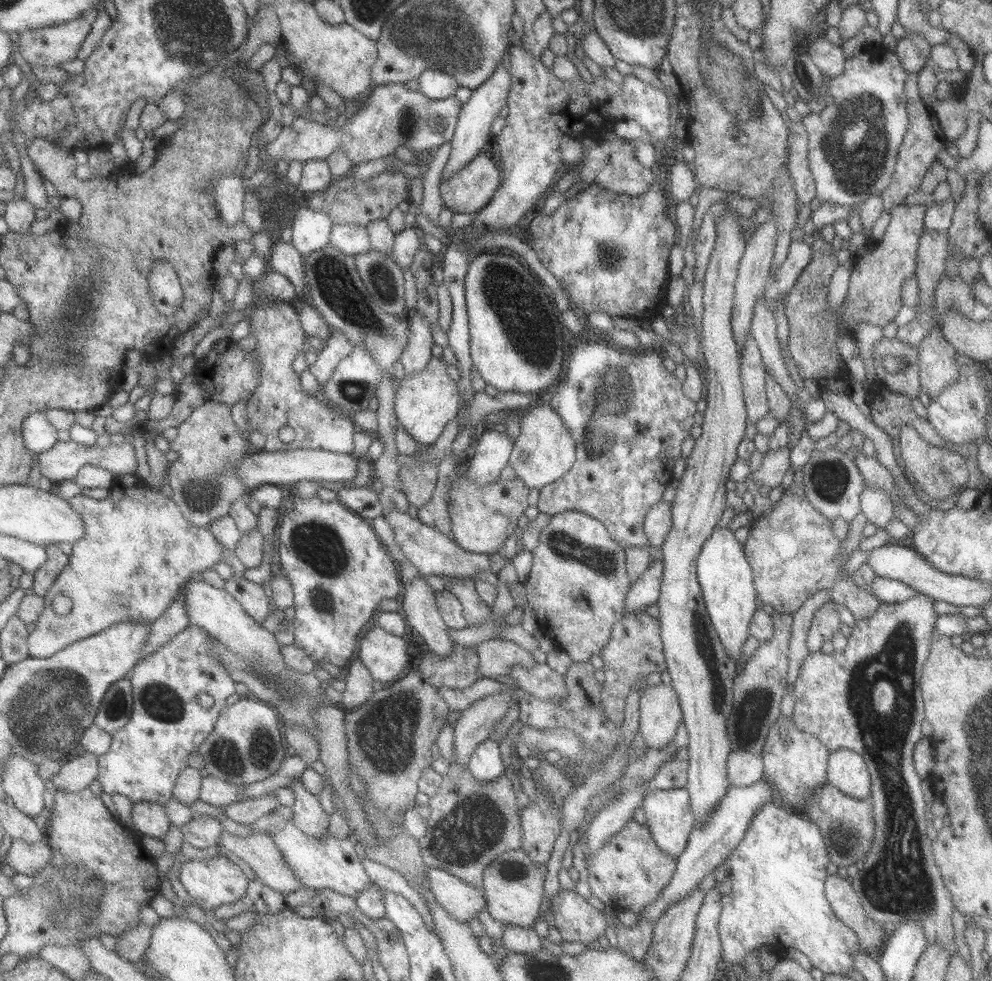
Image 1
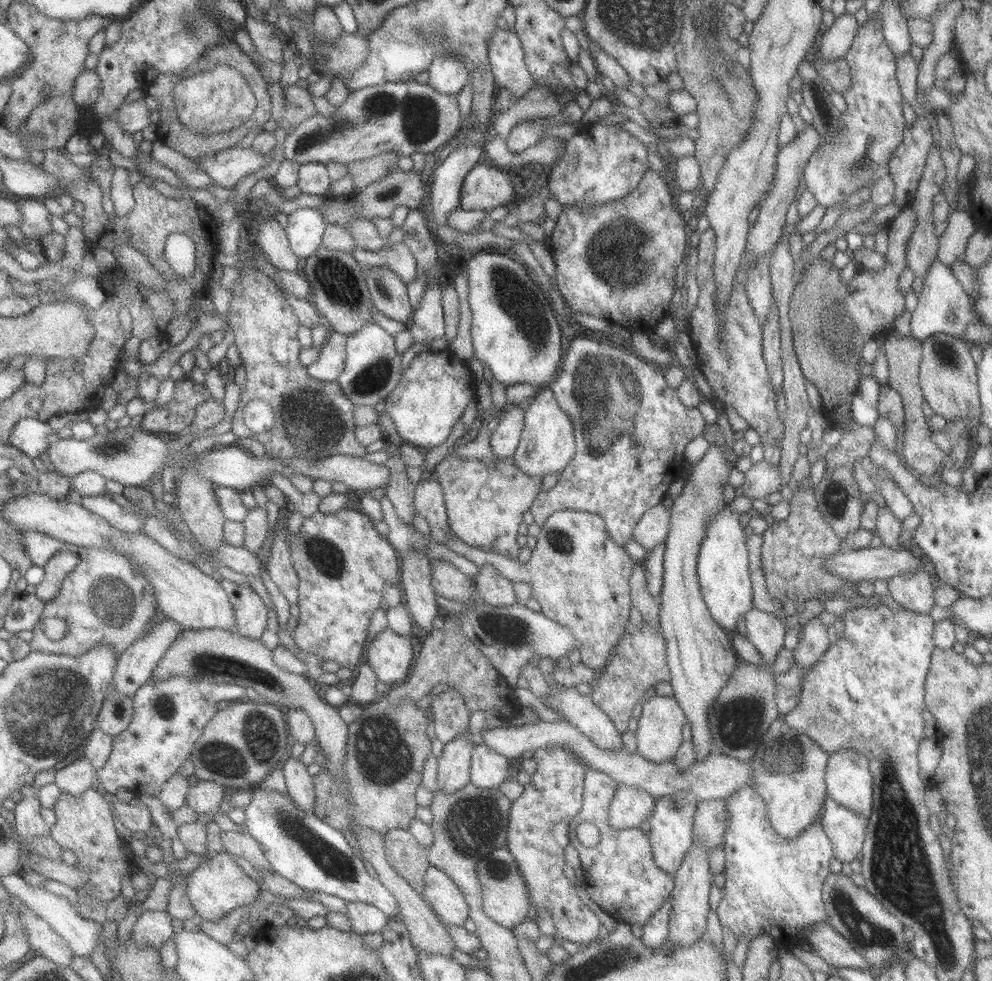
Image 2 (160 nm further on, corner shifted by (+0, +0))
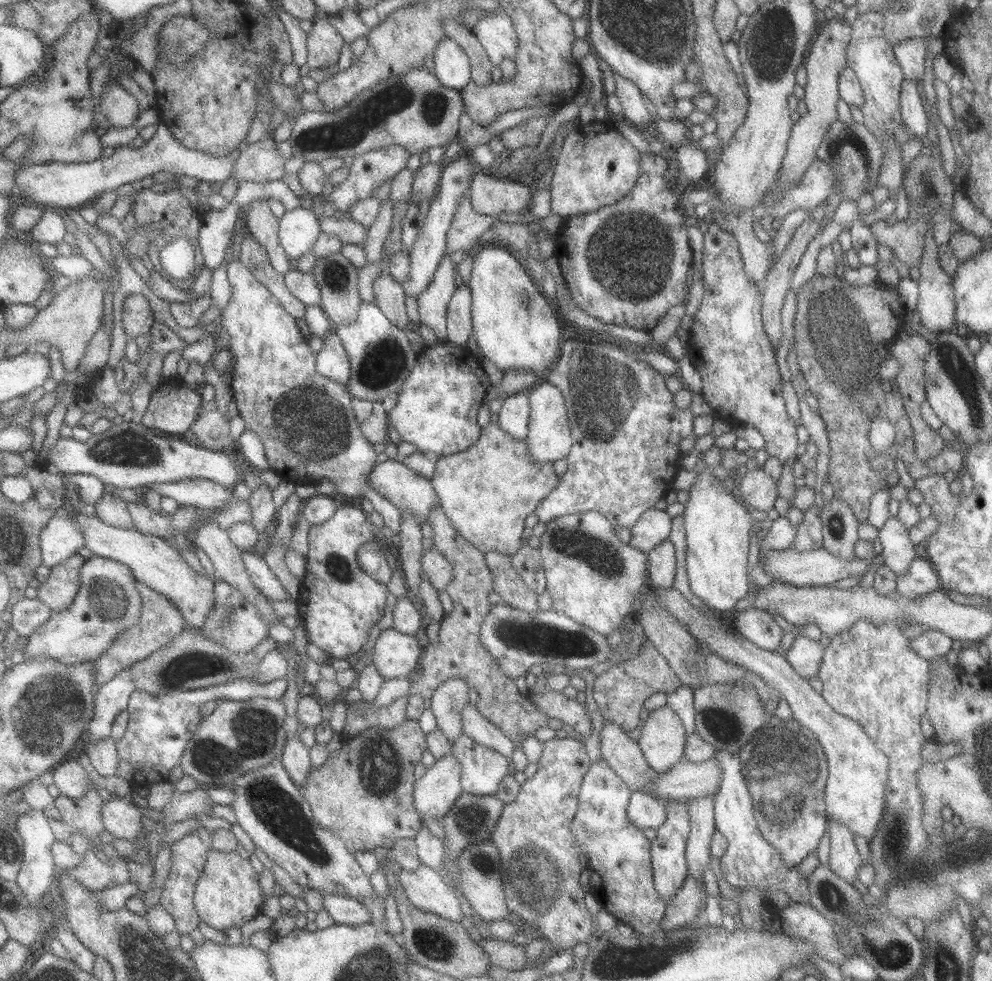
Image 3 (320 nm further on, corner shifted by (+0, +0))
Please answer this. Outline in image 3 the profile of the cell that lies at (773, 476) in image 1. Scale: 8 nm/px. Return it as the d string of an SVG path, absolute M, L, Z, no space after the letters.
M759 467L751 472L745 471L736 487L741 495L741 500L750 510L767 512L767 510L771 510L777 497L775 482Z

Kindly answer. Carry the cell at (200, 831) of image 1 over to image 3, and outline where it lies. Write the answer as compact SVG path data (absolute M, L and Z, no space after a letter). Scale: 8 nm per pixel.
M196 832L185 835L182 839L173 843L170 848L171 868L162 886L160 905L169 914L174 916L176 930L181 934L191 934L193 930L199 929L202 923L202 917L197 912L194 898L196 895L196 886L206 867L206 860L210 849L210 843L201 840Z

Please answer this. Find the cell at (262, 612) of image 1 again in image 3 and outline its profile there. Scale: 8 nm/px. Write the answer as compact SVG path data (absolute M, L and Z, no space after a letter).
M225 581L216 582L215 592L213 611L210 612L209 620L201 628L201 631L210 637L210 640L218 641L223 648L230 649L231 653L243 655L251 653L259 642L269 638L269 626L257 604L247 600L239 589L233 588Z

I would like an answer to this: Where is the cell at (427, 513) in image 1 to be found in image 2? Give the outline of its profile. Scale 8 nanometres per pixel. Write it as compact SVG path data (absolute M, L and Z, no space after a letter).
M554 512L547 518L547 522L541 525L539 536L535 537L535 547L531 550L529 562L521 562L518 558L512 559L509 556L475 548L462 541L453 532L448 536L445 546L478 567L491 565L509 580L529 583L533 587L533 598L540 604L540 611L551 617L551 620L569 628L575 635L584 666L593 670L602 669L609 654L612 654L611 647L625 633L625 624L629 622L629 614L633 610L629 580L633 574L635 561L629 558L622 545L615 544L613 537L607 532L606 520L592 512Z

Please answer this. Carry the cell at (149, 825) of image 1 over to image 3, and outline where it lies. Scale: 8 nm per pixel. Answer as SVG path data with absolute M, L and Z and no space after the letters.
M129 796L111 798L103 806L103 822L107 832L119 840L134 842L144 829L143 810Z

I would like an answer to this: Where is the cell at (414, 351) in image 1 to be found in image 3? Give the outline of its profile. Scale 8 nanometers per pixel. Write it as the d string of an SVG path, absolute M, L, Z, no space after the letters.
M444 257L430 287L418 296L421 324L431 328L438 342L447 342L448 304L457 288L457 266Z

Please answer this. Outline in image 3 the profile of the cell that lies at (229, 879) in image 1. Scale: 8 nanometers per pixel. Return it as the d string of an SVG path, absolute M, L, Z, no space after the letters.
M212 848L208 852L206 867L196 886L194 903L202 922L217 930L241 928L261 913L263 890L259 886L259 873L241 850L219 852Z

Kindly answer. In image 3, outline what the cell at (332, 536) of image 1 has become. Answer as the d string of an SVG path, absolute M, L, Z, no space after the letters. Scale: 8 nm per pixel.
M340 506L327 522L311 526L308 539L310 549L306 557L306 571L301 578L302 583L297 598L300 620L311 644L325 652L329 659L336 658L337 660L348 661L350 656L355 657L361 648L367 644L373 624L381 622L381 618L385 614L385 606L387 606L387 596L389 596L389 588L386 584L375 580L361 568L358 561L359 549L363 544L375 541L383 547L383 552L390 560L392 568L399 560L387 549L385 546L386 541L372 525L369 515L361 508L354 508L353 506Z

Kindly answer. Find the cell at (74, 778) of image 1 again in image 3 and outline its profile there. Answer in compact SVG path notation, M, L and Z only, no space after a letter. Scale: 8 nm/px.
M76 760L64 762L54 770L54 785L59 788L62 796L77 800L88 791L89 776L87 774L85 768Z

